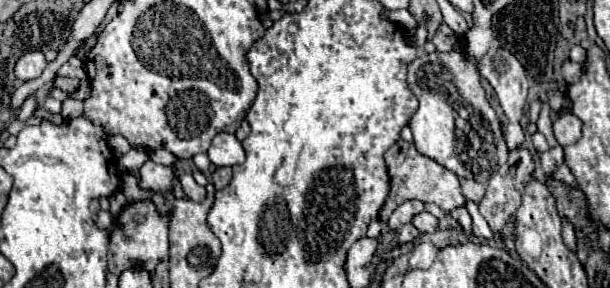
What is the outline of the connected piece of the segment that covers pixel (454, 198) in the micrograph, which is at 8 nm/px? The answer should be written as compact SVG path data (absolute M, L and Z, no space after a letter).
M398 139L386 153L384 153L384 161L388 167L388 175L390 175L390 193L380 209L380 221L388 221L390 213L402 205L402 201L410 201L410 199L418 199L422 203L436 203L442 211L450 213L454 207L466 205L466 199L462 199L462 191L460 191L460 183L458 177L448 171L446 167L438 165L434 159L424 157L422 153L416 151L414 143L408 143L404 139Z

